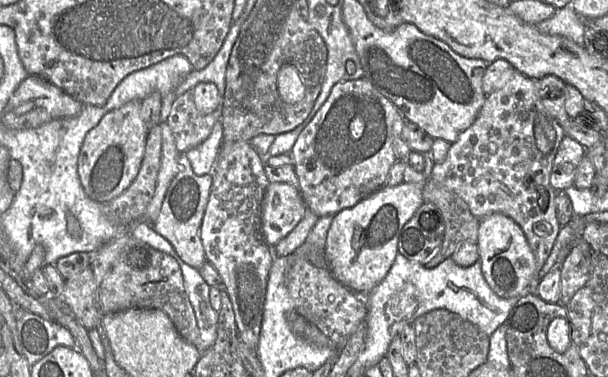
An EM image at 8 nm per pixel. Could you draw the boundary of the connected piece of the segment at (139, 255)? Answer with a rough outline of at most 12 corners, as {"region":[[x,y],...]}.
{"region":[[131,233],[99,286],[104,314],[165,312],[203,343],[178,262]]}

